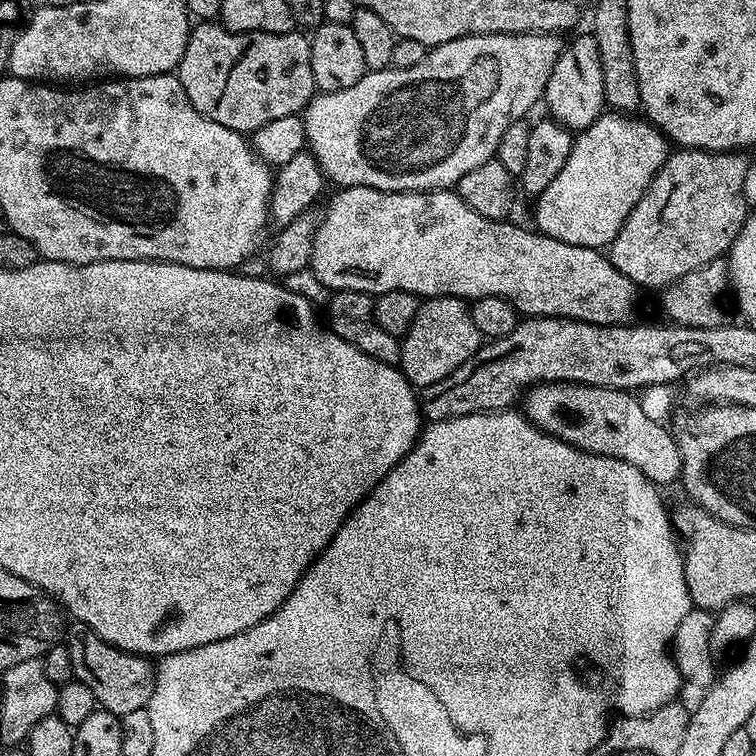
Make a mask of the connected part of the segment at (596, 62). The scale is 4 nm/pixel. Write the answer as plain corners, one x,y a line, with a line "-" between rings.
591,34
563,45
558,62
544,87
543,103
548,103
547,115
569,130
588,128
605,111
602,90
602,58
598,58
598,42

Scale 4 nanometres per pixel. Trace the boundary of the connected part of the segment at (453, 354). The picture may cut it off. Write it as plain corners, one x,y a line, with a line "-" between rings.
429,296
423,301
410,326
410,330
402,337
400,345
399,369
410,383
417,389
425,388
445,380
462,362
466,362
482,346
482,337
478,326
474,326
474,318
469,305
456,296

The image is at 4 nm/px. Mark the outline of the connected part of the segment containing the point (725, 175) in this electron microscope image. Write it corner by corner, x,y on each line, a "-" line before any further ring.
680,148
669,154
642,198
638,198
634,210
630,210
622,230
618,230
612,239
612,265
623,276
630,278
637,289
663,290
682,278
682,274
690,274
690,270
698,270
698,266
706,266
706,262
721,259
736,241
736,235
740,233
750,211
748,199
742,190
748,161
749,157
743,151
707,152
701,148

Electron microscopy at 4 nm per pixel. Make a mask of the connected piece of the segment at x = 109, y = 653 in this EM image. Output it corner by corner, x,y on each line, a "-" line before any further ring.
76,622
71,626
73,628
66,632
66,643
70,650
70,662
74,662
74,677
90,686
97,705
118,717
147,708
156,685
153,661
110,646
95,636
85,624

